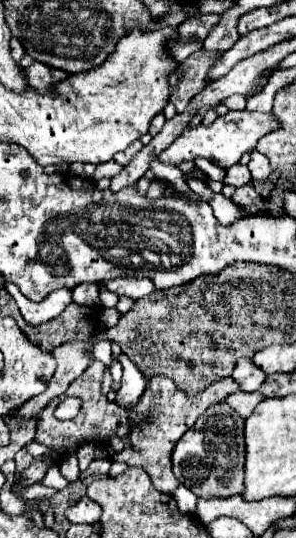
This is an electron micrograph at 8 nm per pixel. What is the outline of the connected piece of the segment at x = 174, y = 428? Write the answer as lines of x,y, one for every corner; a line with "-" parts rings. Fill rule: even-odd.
92,360
92,364
86,368
86,372
74,380
68,388
68,392
64,396
60,396
58,400
52,400
52,404
48,404
42,410
42,420
36,432
36,442
52,446
52,448
66,448
66,446
74,446
78,442
82,442
82,438
96,438
94,442
102,448
108,448
108,438
112,434
120,436
126,444
126,448
122,452
118,452
112,460
118,462
126,462
128,466
140,466
152,480
154,488
158,488
160,492
166,494
174,494
174,490
178,488
178,480
172,474
172,464
170,464
170,456
172,450
176,446
176,440
190,428
194,426
194,422
198,420
198,416
214,402
222,402
226,400
226,396
240,392
240,386
232,380
232,378
222,378
214,384
210,384
206,390
202,390
198,395
189,397
176,388
176,384
166,378
166,376
152,376
146,392
142,394
140,402
136,408
132,408
130,412
122,412
114,402
108,402
102,392
100,392
100,380
102,380
102,364
98,364
98,360
-
66,396
78,396
82,400
82,408
80,414
74,420
62,422
54,416
56,406
60,404
62,398

